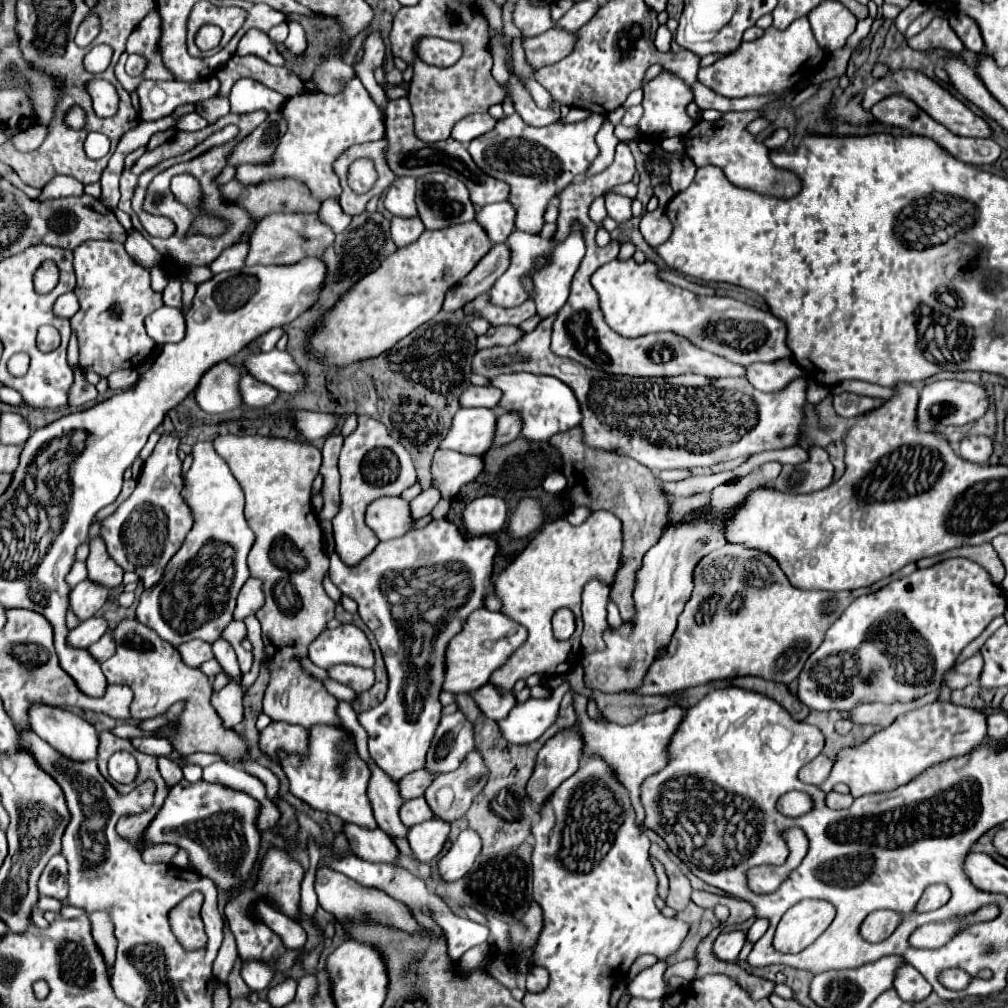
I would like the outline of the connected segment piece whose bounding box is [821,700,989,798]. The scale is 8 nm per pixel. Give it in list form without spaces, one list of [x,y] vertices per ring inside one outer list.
[[[937,700],[925,708],[901,716],[893,726],[871,736],[867,742],[841,750],[829,778],[821,784],[821,788],[829,792],[837,782],[845,782],[855,798],[869,792],[891,792],[913,780],[929,766],[971,754],[983,744],[989,744],[983,712]]]

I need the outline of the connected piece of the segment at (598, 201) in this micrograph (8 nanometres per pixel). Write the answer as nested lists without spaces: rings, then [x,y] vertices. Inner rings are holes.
[[[595,198],[595,202],[593,202],[591,208],[589,208],[589,216],[591,216],[591,220],[593,220],[595,224],[601,224],[601,222],[603,222],[603,218],[607,216],[607,212],[605,212],[605,204],[603,204],[603,198]]]

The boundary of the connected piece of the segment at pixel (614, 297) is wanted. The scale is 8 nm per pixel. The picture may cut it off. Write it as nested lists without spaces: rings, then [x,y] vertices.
[[[635,260],[607,262],[593,272],[591,284],[599,294],[599,306],[605,322],[625,338],[637,338],[651,332],[673,332],[739,366],[767,360],[775,362],[791,356],[785,344],[785,324],[771,312],[727,296],[707,298],[673,286],[657,278],[657,266],[649,260],[643,264],[635,264]]]

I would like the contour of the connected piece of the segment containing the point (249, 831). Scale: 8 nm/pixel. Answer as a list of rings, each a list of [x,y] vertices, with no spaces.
[[[181,780],[169,790],[161,810],[145,828],[141,842],[143,846],[155,846],[155,844],[167,842],[183,848],[189,854],[189,864],[193,872],[197,872],[203,878],[209,878],[221,892],[235,896],[251,880],[251,872],[259,856],[259,832],[255,826],[257,814],[259,814],[257,800],[251,800],[251,796],[243,792],[233,792],[229,788],[223,788],[219,784],[209,784],[205,780],[199,780],[193,784],[187,780]]]

